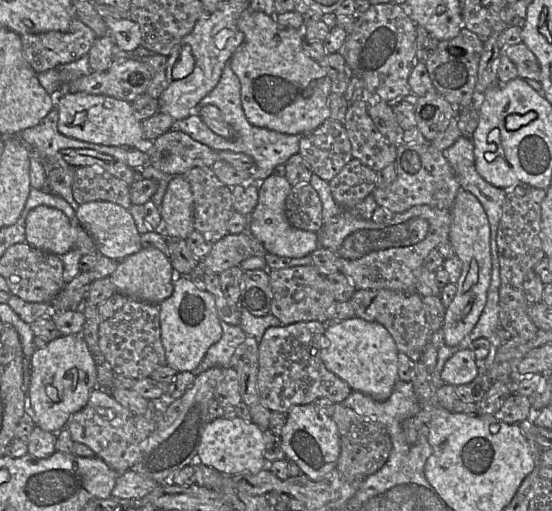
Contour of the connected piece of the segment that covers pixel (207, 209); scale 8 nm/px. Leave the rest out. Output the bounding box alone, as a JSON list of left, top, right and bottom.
[184,167,233,243]

